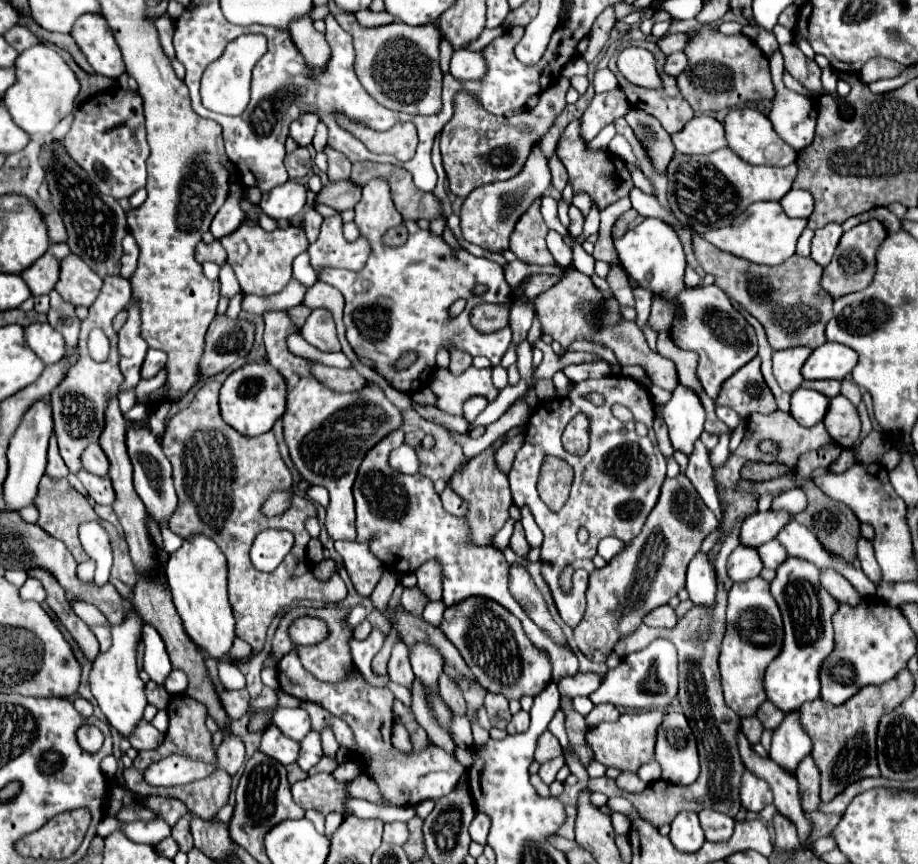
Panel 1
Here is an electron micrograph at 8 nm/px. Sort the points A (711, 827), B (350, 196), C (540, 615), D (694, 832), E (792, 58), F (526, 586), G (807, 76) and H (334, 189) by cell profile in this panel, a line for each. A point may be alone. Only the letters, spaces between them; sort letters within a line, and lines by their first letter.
A
B H
C F
D
E G

